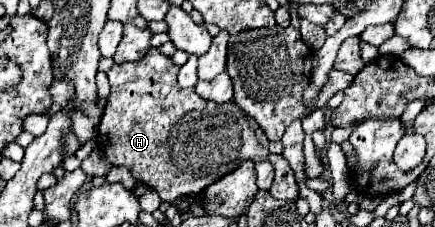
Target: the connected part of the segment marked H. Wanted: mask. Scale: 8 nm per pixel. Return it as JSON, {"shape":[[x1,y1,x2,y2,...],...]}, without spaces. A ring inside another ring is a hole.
{"shape":[[150,47,148,53,134,61,114,65,108,71,110,79,110,97,104,107,104,115,98,125,98,145,102,147,106,159,114,167,130,169,132,177,138,183,144,183,158,191,162,201,176,201,180,195,200,193,210,183,218,181,226,173,232,173,244,161,264,161,268,157,268,137,260,129,260,125,238,109,234,103,214,103,196,95,194,89,178,87,176,75,178,65,158,49]]}

